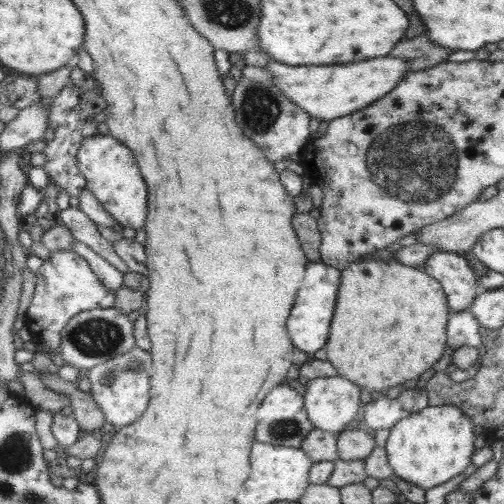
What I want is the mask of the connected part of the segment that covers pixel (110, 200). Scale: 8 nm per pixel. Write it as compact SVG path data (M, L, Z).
M96 134L82 140L76 159L86 179L86 188L92 191L104 210L109 212L122 228L144 230L148 212L148 188L139 172L136 158L128 147L109 134Z

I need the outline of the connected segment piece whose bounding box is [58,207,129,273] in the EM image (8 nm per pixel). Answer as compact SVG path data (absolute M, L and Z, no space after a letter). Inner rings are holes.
M68 207L58 211L60 223L64 224L74 239L88 245L96 254L104 257L106 261L116 267L121 273L129 270L126 263L116 254L112 242L100 235L97 224L82 212L78 207Z

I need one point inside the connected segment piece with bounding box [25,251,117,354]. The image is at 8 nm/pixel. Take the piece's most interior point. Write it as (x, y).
(65, 285)

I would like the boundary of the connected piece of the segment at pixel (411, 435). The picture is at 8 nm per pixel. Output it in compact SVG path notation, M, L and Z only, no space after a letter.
M453 405L428 406L410 414L392 426L385 452L393 474L427 491L464 472L472 463L475 447L475 425Z

